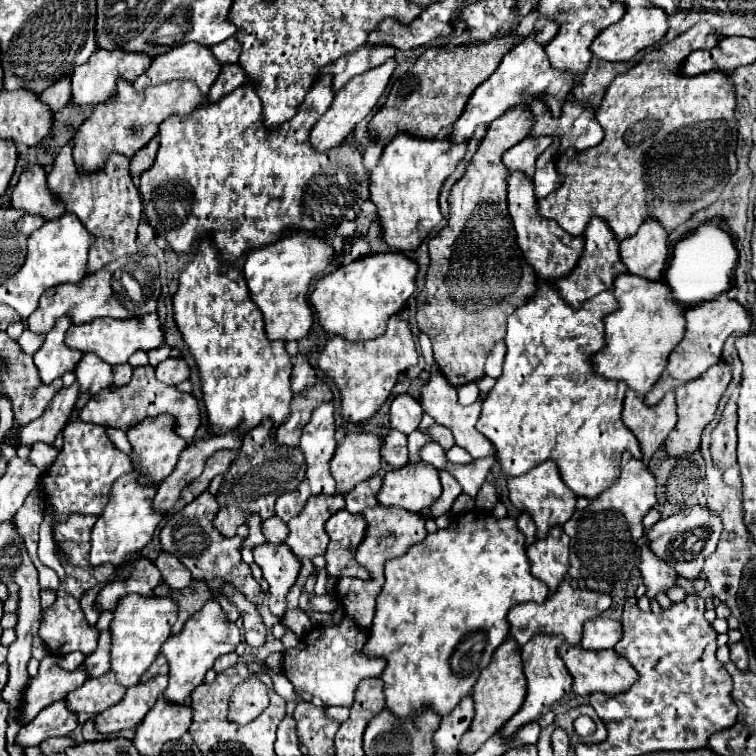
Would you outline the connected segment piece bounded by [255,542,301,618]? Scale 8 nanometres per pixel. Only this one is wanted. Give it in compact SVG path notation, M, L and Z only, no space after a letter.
M261 544L255 548L255 562L269 582L269 610L281 618L287 610L287 594L295 586L301 562L287 550L287 544Z

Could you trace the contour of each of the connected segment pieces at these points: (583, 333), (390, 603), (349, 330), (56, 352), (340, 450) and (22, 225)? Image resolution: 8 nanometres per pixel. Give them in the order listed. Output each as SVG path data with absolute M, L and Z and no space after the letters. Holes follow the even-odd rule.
M545 284L525 306L517 308L507 318L507 354L503 374L487 392L483 412L477 422L477 430L493 442L501 468L507 476L521 476L543 460L555 460L563 482L577 496L595 498L619 478L619 464L625 448L633 454L633 458L643 458L639 440L621 420L627 386L595 374L591 366L591 356L597 354L597 350L603 350L605 344L603 318L615 312L617 306L619 304L609 290L587 300L581 308L571 308L563 302L563 298L559 298L559 292L553 286Z
M477 510L477 512L467 512L467 514L453 516L453 520L451 520L451 524L447 528L437 530L435 534L427 534L427 538L423 542L413 544L407 550L405 556L389 560L385 564L385 586L383 586L381 594L377 596L377 614L375 614L375 620L373 620L373 626L371 626L371 632L369 632L369 640L367 640L365 648L363 648L363 652L367 656L371 656L371 658L385 658L387 660L387 668L381 674L381 678L385 682L387 708L395 716L411 716L413 712L421 712L425 708L433 708L441 716L449 714L459 704L459 700L473 690L473 686L475 686L475 682L479 678L479 672L491 662L491 656L493 656L495 648L507 640L507 636L509 636L507 612L515 604L523 604L523 602L545 602L547 594L549 594L547 584L541 582L541 580L537 580L529 572L529 560L527 560L527 550L525 550L525 536L517 528L517 518L513 518L513 516L495 518L487 510ZM469 634L473 634L473 644L463 644Z
M401 252L367 254L323 276L311 294L311 304L329 336L343 336L351 342L371 340L385 332L389 316L399 312L415 292L417 270L417 262Z
M59 318L55 326L47 332L43 346L33 354L35 366L39 368L39 376L43 382L53 382L55 378L71 372L77 362L83 358L81 350L69 348L63 338L65 332L71 328L71 318Z
M371 432L345 434L331 460L331 474L337 480L337 494L349 494L359 482L365 482L367 478L377 474L377 470L381 468L381 454L379 454L381 446L383 446L383 440Z
M25 214L19 222L17 222L17 228L21 230L21 232L25 232L25 234L33 234L39 226L43 226L45 224L45 220L43 218L37 218L37 216L33 216L33 214Z

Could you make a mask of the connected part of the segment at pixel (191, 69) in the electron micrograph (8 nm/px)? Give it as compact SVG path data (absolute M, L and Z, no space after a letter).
M187 42L187 46L177 46L175 50L169 50L167 54L155 58L149 70L141 74L133 86L137 90L143 90L147 86L169 80L191 80L203 94L207 94L219 76L219 70L221 64L215 62L209 46L195 46L195 42Z

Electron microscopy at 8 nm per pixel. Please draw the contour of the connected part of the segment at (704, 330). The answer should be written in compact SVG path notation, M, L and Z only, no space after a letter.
M721 294L719 298L713 298L711 302L701 302L699 306L689 308L685 318L687 318L685 338L679 342L675 352L669 356L667 370L663 370L663 374L661 374L659 382L653 386L651 394L645 396L647 406L657 404L665 396L665 392L675 390L677 386L699 378L707 368L715 366L721 360L723 344L725 344L725 340L733 332L743 332L745 334L751 328L751 314L749 314L749 310L745 306L741 306L737 300L729 298L727 294Z

